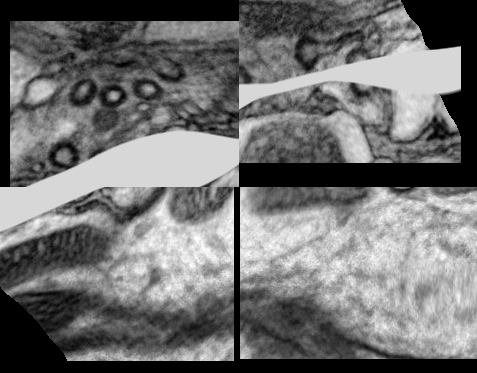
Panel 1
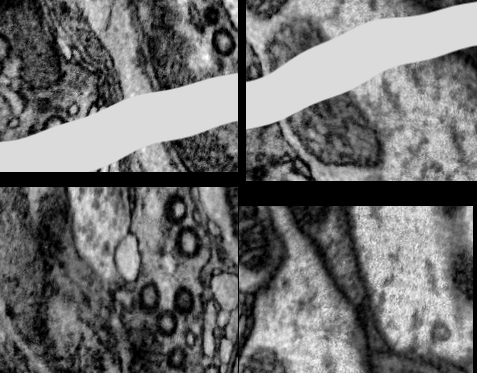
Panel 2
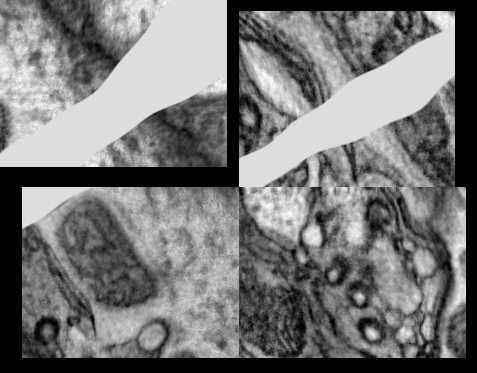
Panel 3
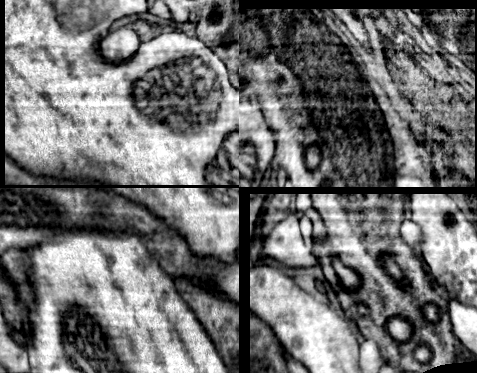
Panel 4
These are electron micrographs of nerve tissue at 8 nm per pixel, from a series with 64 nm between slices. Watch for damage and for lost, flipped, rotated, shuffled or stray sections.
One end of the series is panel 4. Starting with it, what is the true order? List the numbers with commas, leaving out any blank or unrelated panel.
4, 2, 1, 3

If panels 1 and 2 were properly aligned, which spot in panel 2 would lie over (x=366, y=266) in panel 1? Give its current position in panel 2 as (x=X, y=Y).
(x=442, y=129)

